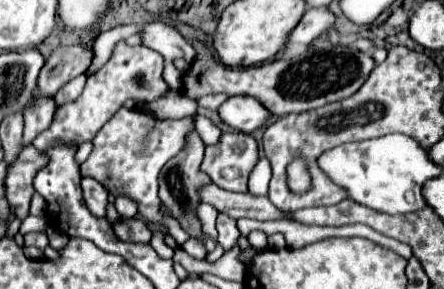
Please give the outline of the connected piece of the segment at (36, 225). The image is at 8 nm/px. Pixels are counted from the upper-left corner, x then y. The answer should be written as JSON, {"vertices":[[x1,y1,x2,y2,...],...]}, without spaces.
{"vertices":[[29,215,23,223,21,223,21,233,23,235,27,235,27,233,31,233,31,231,45,231,45,227,47,227,47,221,43,219,43,217,33,217,33,215]]}

